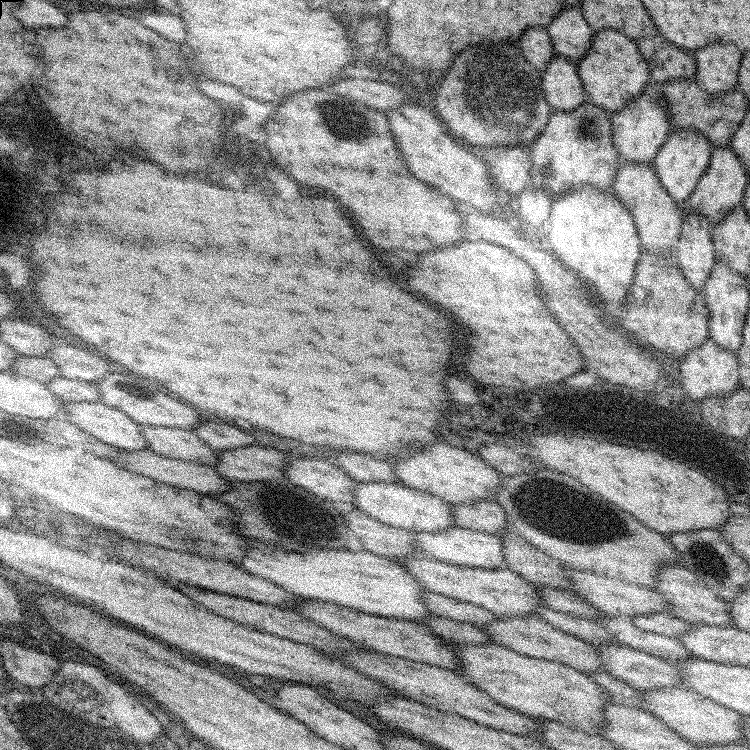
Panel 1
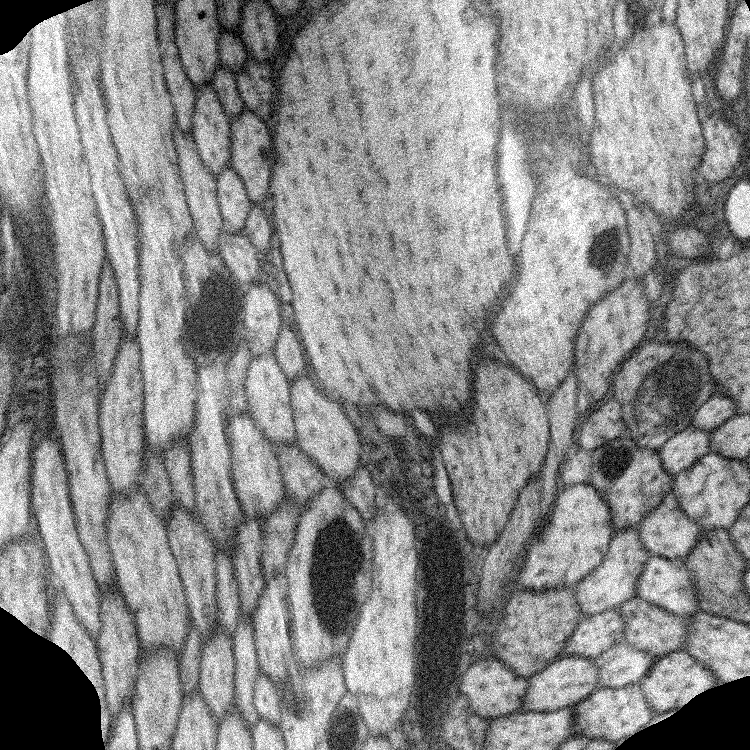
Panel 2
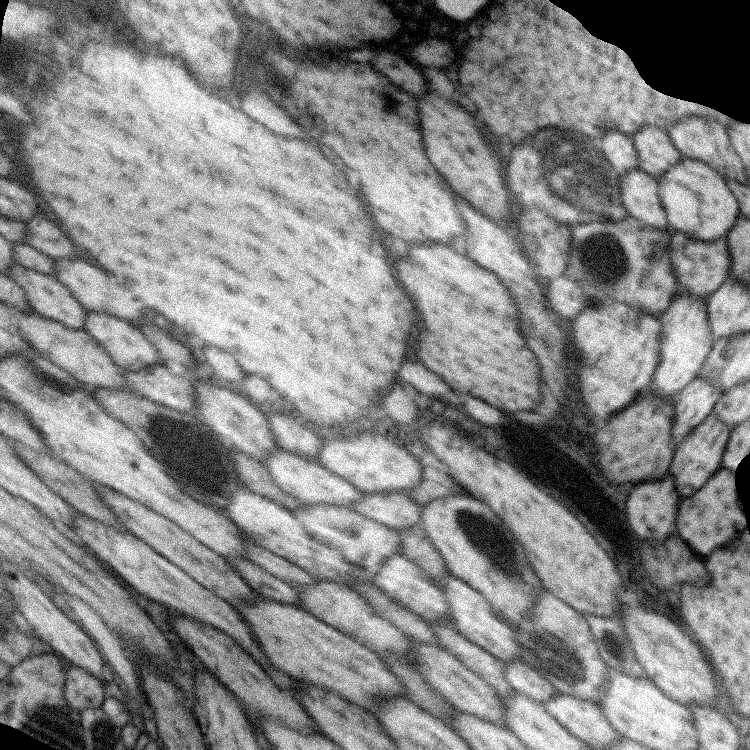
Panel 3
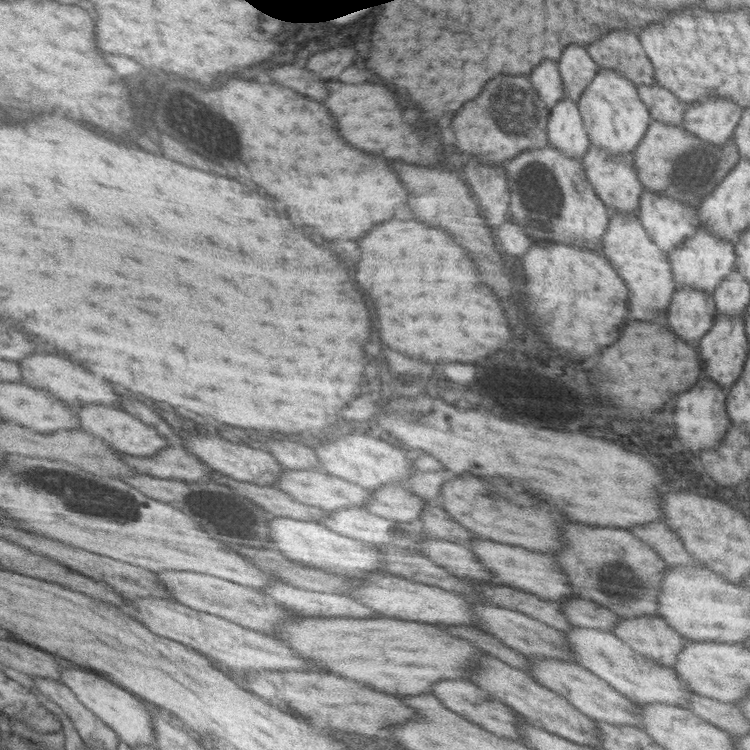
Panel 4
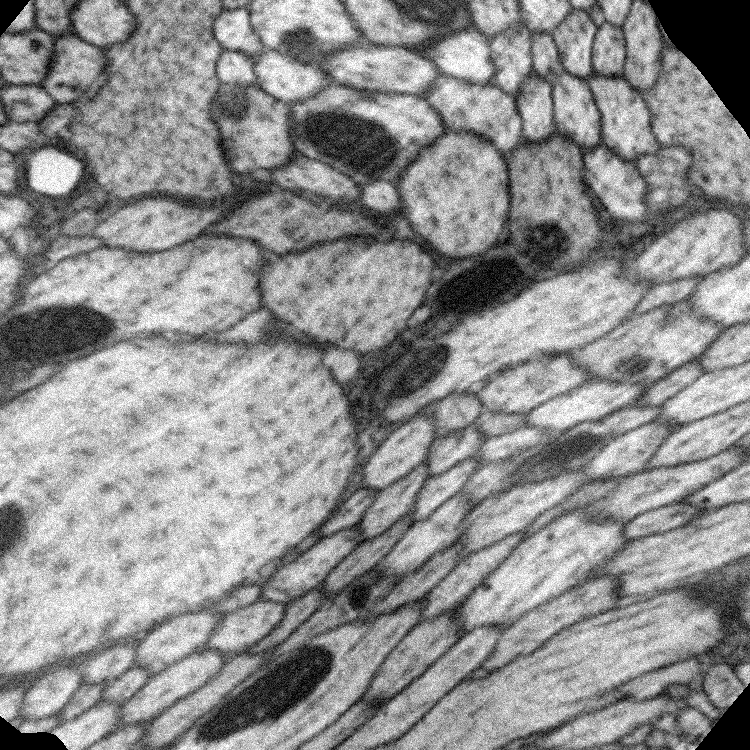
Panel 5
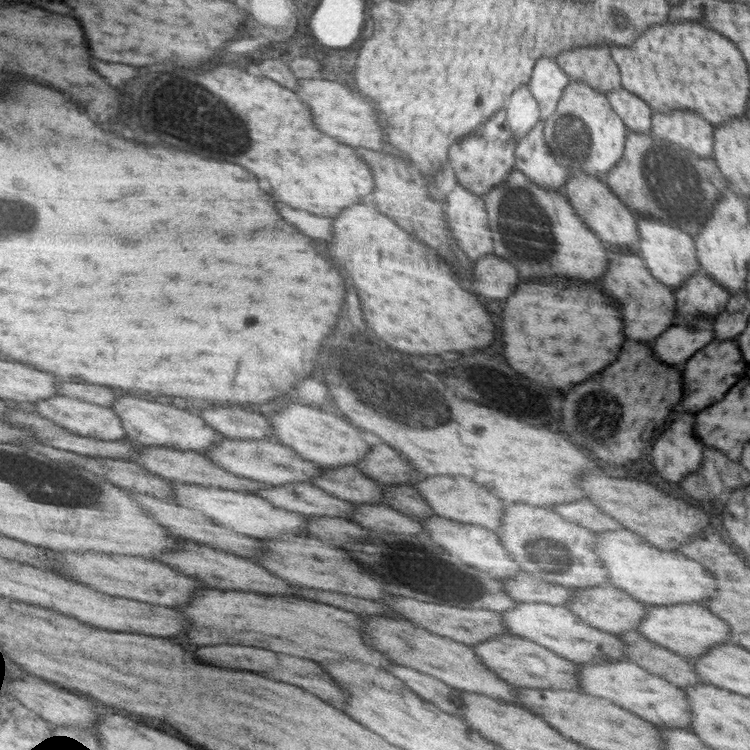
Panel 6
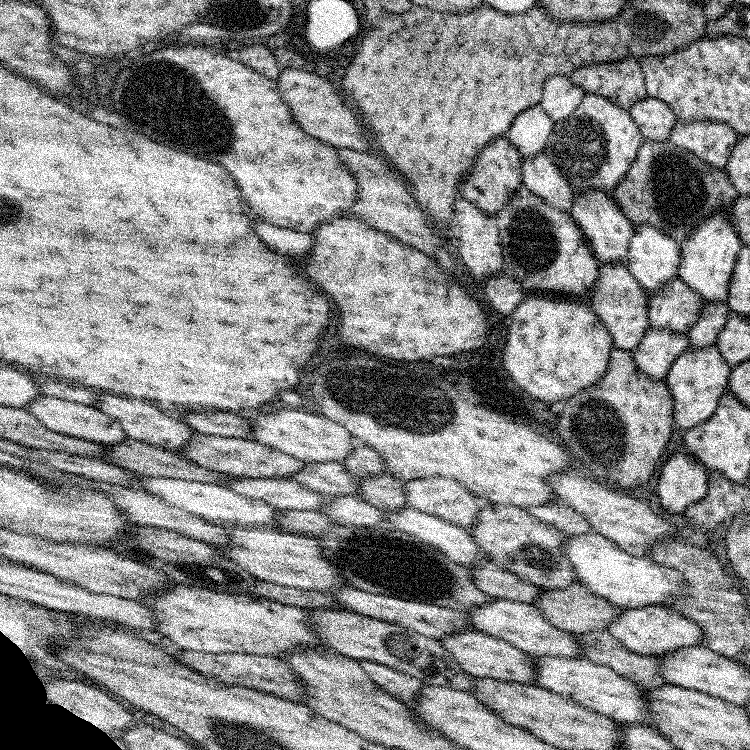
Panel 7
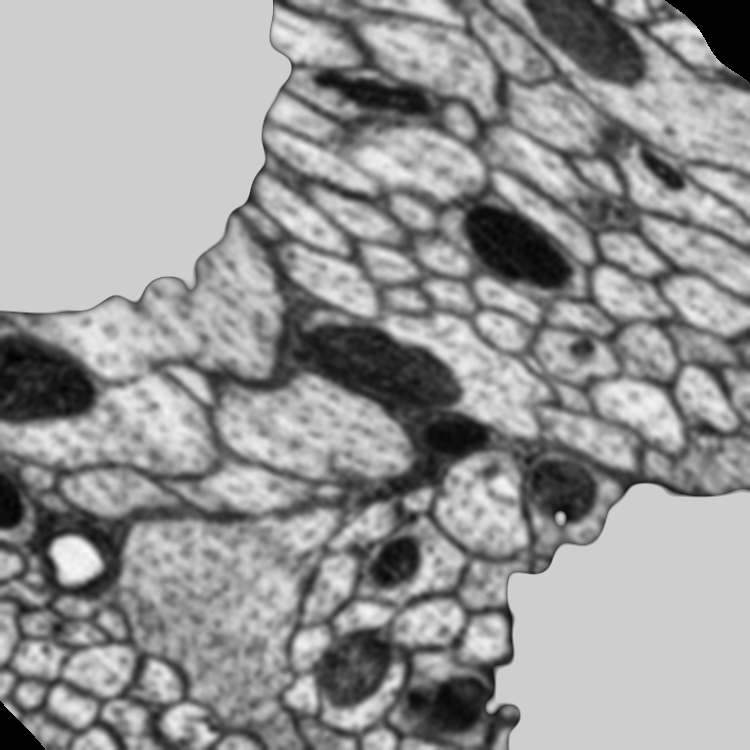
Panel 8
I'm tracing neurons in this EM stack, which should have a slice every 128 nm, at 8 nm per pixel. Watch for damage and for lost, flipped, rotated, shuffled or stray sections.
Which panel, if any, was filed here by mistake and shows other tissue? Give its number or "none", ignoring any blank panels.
none

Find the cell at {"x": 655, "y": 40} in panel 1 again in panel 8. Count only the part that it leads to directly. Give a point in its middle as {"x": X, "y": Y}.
{"x": 381, "y": 745}

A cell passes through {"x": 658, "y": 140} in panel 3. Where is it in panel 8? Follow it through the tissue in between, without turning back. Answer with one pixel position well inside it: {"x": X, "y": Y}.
{"x": 302, "y": 699}

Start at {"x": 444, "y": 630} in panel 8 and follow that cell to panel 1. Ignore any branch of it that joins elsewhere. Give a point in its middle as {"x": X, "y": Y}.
{"x": 640, "y": 130}

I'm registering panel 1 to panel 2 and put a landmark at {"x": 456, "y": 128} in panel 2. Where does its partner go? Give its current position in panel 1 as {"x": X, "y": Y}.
{"x": 175, "y": 212}

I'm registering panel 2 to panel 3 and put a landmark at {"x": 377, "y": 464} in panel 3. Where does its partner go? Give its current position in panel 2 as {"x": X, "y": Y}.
{"x": 320, "y": 409}

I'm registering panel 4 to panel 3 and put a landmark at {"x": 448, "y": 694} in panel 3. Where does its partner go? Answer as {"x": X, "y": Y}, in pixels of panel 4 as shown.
{"x": 558, "y": 661}

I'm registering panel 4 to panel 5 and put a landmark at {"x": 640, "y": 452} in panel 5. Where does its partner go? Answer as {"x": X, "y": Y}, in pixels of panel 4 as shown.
{"x": 494, "y": 633}

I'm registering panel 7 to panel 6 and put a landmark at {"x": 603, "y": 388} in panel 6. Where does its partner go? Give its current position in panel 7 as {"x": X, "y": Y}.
{"x": 602, "y": 391}

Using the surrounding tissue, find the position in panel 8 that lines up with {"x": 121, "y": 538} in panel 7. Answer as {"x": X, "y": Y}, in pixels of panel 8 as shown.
{"x": 329, "y": 92}

